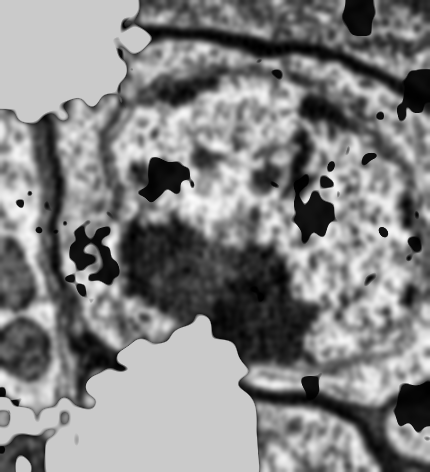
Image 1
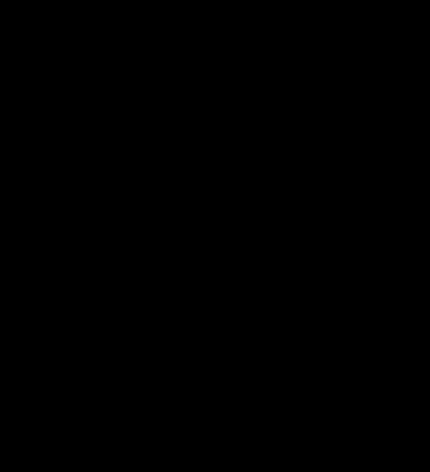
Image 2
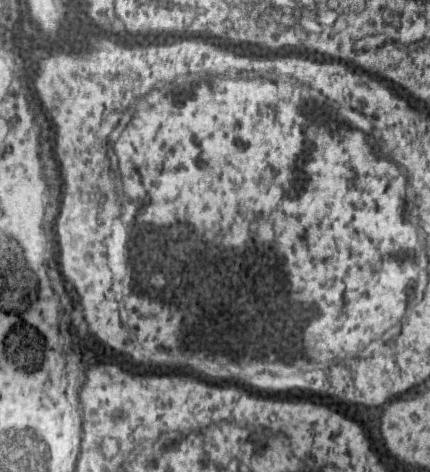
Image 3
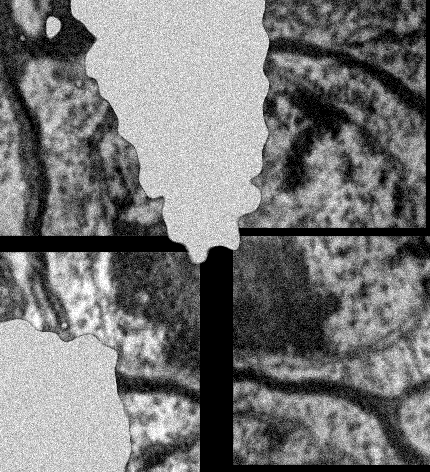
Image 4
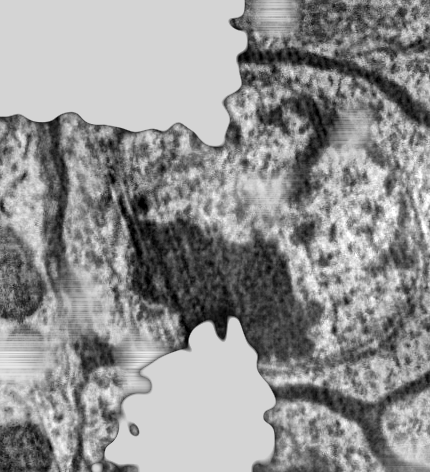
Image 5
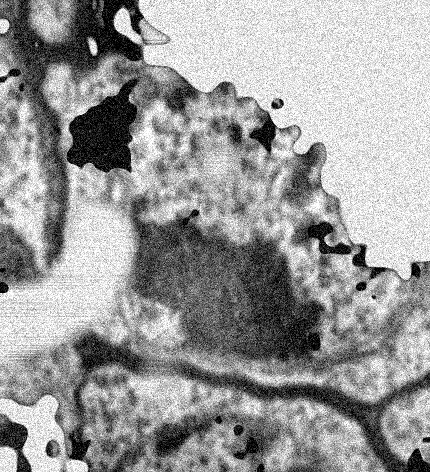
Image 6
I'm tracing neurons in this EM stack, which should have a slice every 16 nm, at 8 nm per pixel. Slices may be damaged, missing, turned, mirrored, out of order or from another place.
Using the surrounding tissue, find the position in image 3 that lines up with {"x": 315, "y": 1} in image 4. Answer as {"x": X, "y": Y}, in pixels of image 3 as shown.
{"x": 320, "y": 9}

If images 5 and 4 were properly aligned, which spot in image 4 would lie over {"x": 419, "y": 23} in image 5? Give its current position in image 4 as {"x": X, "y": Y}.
{"x": 414, "y": 15}

